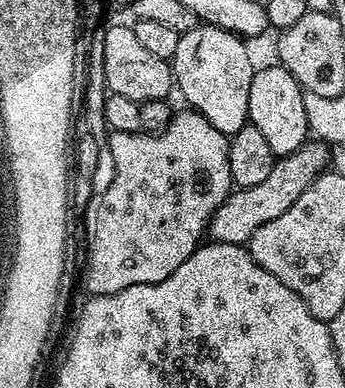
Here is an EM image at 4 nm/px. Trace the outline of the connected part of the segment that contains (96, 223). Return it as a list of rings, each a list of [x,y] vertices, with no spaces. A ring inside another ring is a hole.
[[[193,110],[185,111],[186,112],[175,111],[173,115],[171,115],[170,120],[166,123],[166,127],[157,134],[143,134],[142,132],[109,133],[111,150],[110,164],[112,168],[114,168],[114,177],[111,178],[110,185],[108,185],[103,192],[102,189],[95,191],[87,204],[84,217],[86,232],[84,280],[86,276],[86,288],[90,296],[116,294],[120,290],[128,290],[128,286],[155,284],[164,278],[168,278],[168,274],[172,274],[172,270],[176,270],[176,266],[180,266],[180,262],[184,262],[184,258],[191,256],[203,243],[204,237],[207,235],[210,227],[210,219],[214,217],[216,210],[224,203],[227,196],[230,195],[232,185],[230,182],[230,171],[228,170],[229,139],[223,132],[216,130],[216,126],[212,126],[212,122],[208,122],[208,118],[204,118],[200,113]]]

